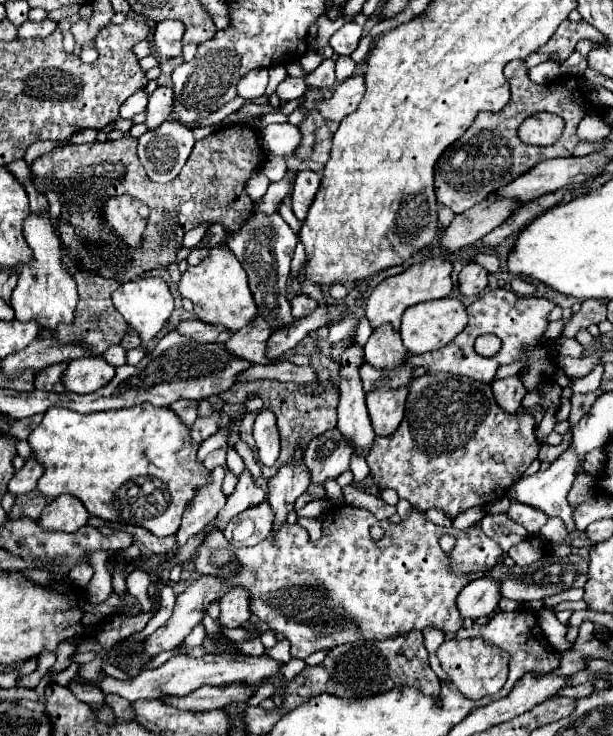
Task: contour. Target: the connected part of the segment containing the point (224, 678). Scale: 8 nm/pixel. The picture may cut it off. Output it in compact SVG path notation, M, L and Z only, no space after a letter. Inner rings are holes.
M216 652L216 654L204 654L202 658L192 658L192 656L174 656L170 658L166 664L162 664L160 668L154 670L144 670L142 674L138 674L134 680L130 682L122 682L116 678L106 676L102 680L102 692L112 692L118 694L130 702L134 700L146 700L146 698L158 698L162 694L170 694L170 696L186 696L192 690L210 684L210 686L224 686L224 684L232 684L232 682L242 682L248 686L258 686L264 680L276 676L280 672L280 662L274 660L270 654L262 654L262 656L248 656L242 652Z

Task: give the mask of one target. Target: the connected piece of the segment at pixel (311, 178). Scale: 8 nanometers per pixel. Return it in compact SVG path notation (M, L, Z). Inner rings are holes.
M302 170L296 174L294 190L292 190L292 210L300 222L306 218L308 208L314 202L318 188L320 188L320 174L318 172Z

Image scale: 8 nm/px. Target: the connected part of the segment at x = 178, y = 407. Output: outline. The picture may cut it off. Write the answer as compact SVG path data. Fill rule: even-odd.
M182 400L182 402L174 402L174 406L168 406L180 420L184 426L192 426L198 418L196 414L196 402L194 400Z

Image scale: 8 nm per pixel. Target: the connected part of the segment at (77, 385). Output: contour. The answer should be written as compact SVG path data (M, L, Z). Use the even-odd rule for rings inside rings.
M80 358L72 360L62 374L62 386L66 392L90 394L106 386L114 376L114 366L102 358Z

